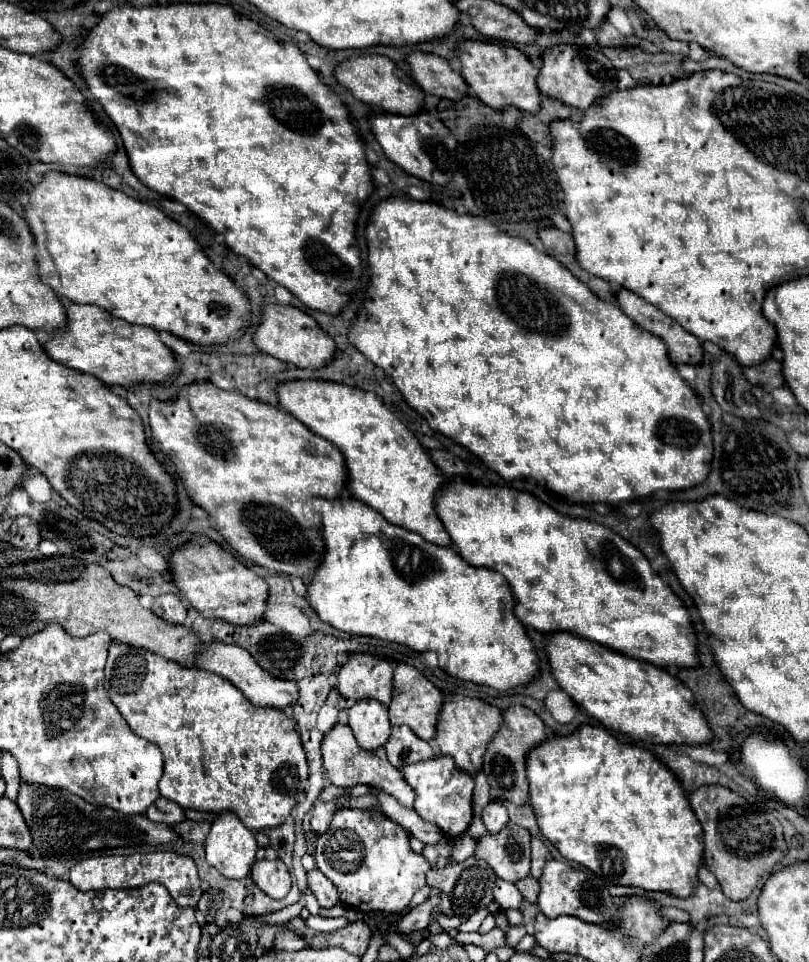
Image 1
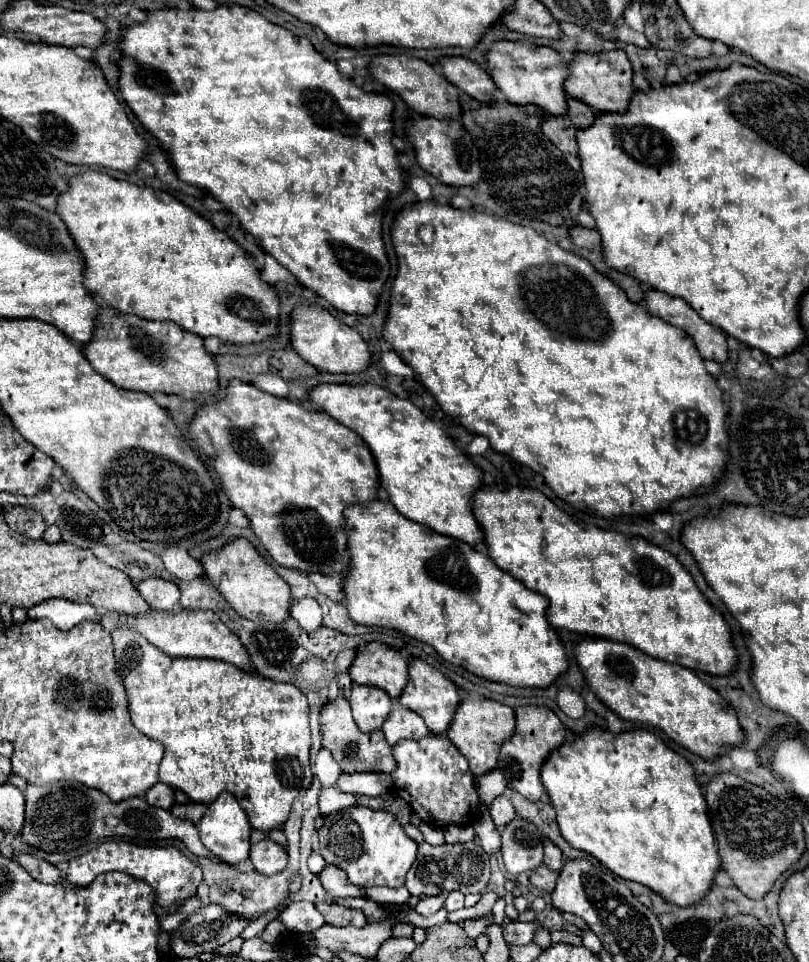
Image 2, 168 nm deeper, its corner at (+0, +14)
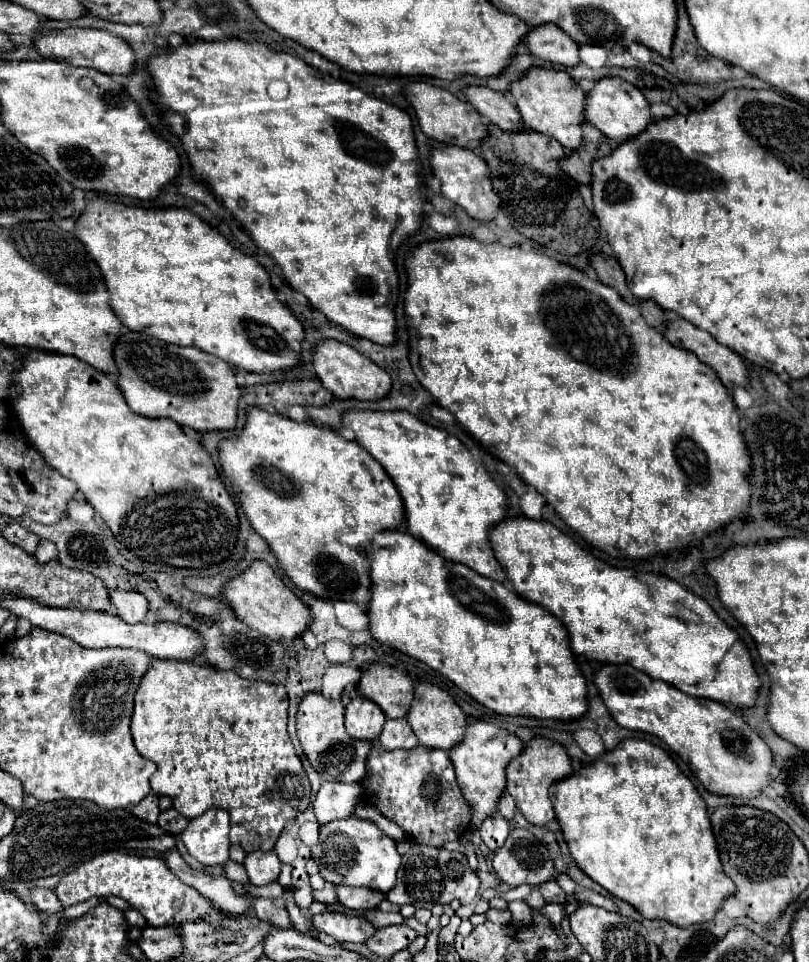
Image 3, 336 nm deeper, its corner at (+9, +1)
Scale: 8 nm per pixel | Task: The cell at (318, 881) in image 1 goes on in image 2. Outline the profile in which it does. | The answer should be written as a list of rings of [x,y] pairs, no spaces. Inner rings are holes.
[[[326,866],[318,874],[318,880],[322,882],[326,894],[332,898],[336,898],[336,896],[364,896],[366,894],[366,890],[348,884],[348,878],[336,866]]]

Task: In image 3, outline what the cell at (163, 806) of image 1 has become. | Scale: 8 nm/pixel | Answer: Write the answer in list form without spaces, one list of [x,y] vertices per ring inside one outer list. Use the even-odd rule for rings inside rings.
[[[149,793],[139,805],[131,807],[131,813],[147,823],[157,823],[159,817],[159,797],[157,793]]]

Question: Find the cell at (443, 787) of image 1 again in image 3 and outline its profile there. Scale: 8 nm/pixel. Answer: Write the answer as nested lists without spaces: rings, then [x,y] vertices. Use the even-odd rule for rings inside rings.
[[[425,745],[395,751],[371,749],[361,785],[365,803],[377,807],[417,843],[441,847],[445,841],[459,839],[471,823],[471,809],[455,781],[455,769],[447,751]]]

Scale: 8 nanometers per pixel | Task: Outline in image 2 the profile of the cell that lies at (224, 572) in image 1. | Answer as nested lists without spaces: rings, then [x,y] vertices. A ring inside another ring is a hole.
[[[234,538],[222,548],[202,554],[200,564],[204,568],[204,576],[242,618],[270,622],[282,622],[288,618],[288,602],[292,598],[288,584],[270,564],[264,562],[264,558],[246,538]]]

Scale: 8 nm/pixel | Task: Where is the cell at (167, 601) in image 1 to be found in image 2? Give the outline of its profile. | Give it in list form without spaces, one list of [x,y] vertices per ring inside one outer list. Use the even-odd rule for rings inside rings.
[[[146,578],[138,590],[144,600],[158,612],[172,612],[174,604],[180,600],[180,588],[174,582],[162,578]]]

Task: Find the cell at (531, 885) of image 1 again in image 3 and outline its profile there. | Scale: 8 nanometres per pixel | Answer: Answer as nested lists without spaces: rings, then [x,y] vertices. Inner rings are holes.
[[[555,879],[543,883],[543,887],[539,887],[539,891],[541,891],[543,899],[549,903],[565,903],[565,899],[567,899],[565,891],[559,887],[559,883]]]

